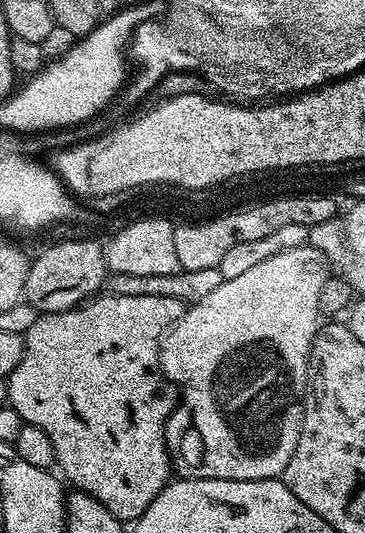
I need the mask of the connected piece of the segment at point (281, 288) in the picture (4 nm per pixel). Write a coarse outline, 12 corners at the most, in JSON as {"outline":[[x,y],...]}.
{"outline":[[283,250],[161,338],[187,480],[284,477],[331,264]]}

